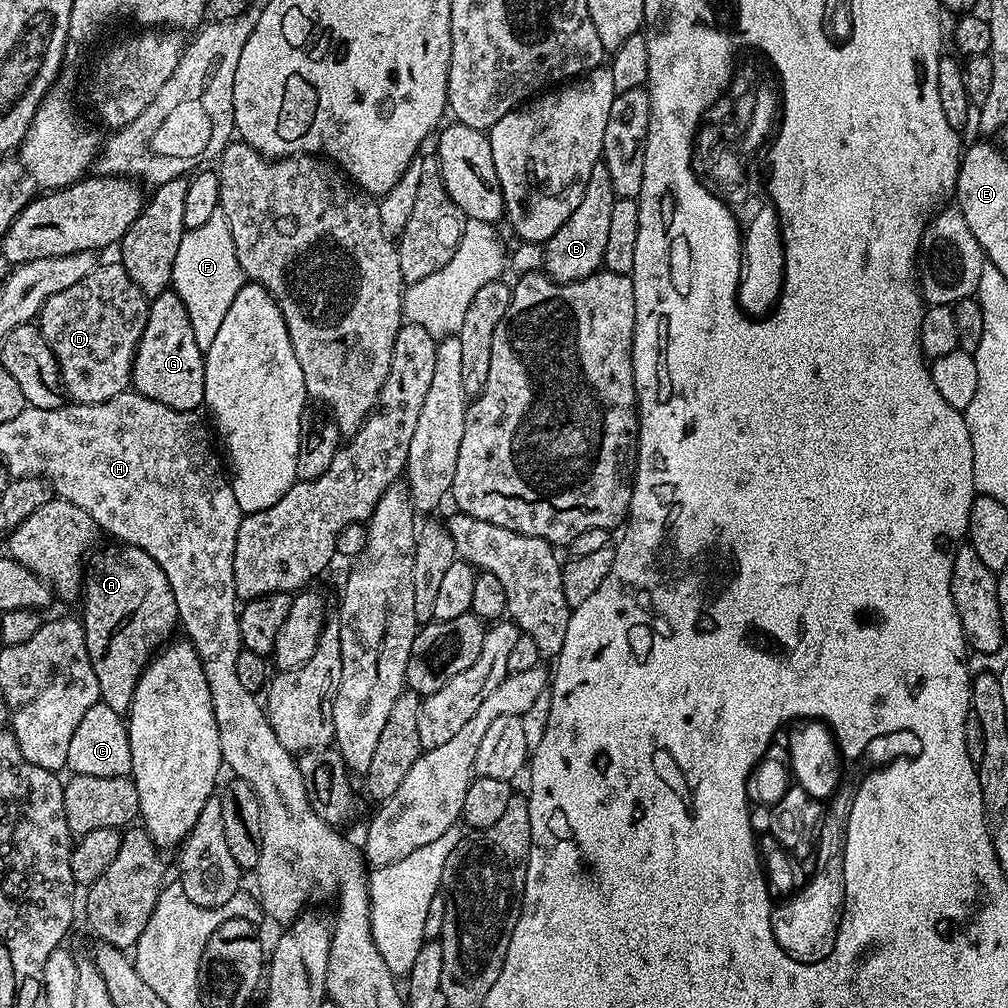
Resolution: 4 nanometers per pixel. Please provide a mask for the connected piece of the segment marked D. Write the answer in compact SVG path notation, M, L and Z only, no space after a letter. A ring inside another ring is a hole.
M113 262L113 264L101 263L93 272L86 274L86 278L82 278L82 282L74 282L74 286L69 286L67 290L58 290L58 294L51 296L51 298L40 307L38 327L42 338L50 346L50 350L54 354L57 366L60 368L60 382L69 401L77 404L101 404L110 398L114 398L118 394L129 391L132 383L132 363L136 357L138 342L142 338L142 330L146 330L149 303L149 297L145 296L142 290L138 290L138 286L134 286L130 274L126 274L124 265L119 262Z

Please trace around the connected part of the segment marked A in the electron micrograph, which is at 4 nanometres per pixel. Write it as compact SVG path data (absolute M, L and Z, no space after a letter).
M115 547L93 551L83 565L82 623L86 651L98 678L100 699L110 710L124 714L132 706L140 675L154 653L173 639L178 613L162 566L140 548Z

